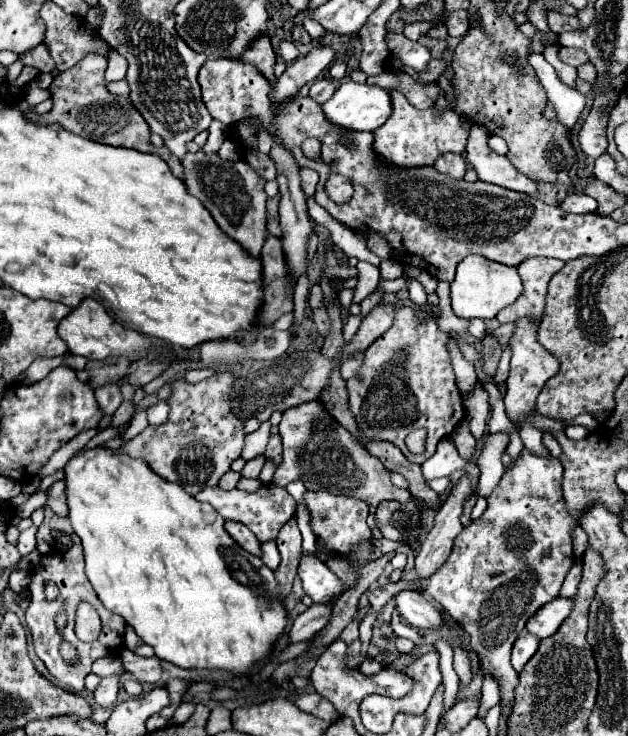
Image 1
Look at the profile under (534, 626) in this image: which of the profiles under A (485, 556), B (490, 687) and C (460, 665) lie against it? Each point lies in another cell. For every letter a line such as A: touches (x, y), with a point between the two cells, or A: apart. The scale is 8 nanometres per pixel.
A: touches (539, 608)
B: apart
C: apart

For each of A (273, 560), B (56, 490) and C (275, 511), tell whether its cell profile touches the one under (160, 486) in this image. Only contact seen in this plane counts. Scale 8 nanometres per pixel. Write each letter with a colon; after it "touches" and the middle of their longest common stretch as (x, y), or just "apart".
A: touches (265, 564)
B: touches (65, 497)
C: touches (211, 505)

